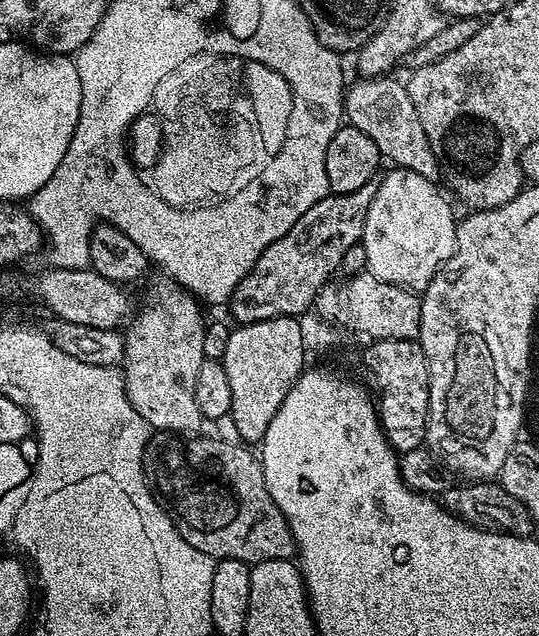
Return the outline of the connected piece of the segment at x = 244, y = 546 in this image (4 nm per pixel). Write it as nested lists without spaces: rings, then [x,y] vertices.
[[[155,433],[142,457],[146,480],[150,483],[155,498],[165,506],[166,513],[180,536],[184,536],[184,540],[188,540],[192,548],[200,548],[200,552],[215,560],[231,558],[253,564],[264,560],[293,559],[296,554],[294,537],[288,528],[286,517],[282,515],[280,508],[276,508],[268,492],[259,455],[255,451],[253,454],[250,451],[253,449],[237,441],[234,443],[225,442],[222,438],[198,437],[202,436],[194,436],[187,441],[177,434]]]

